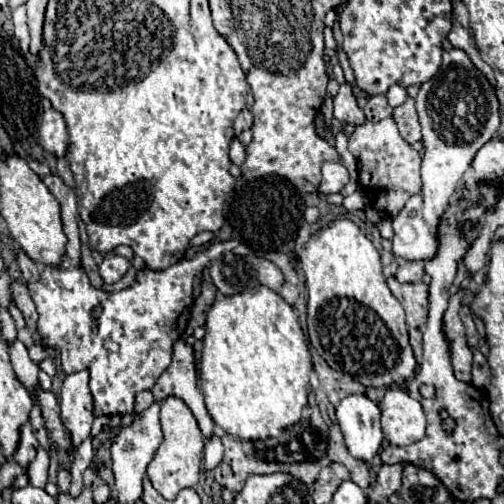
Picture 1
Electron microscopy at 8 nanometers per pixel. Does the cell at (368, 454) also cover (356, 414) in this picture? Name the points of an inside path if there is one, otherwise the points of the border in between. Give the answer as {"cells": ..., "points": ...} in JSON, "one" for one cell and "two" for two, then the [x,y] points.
{"cells":"one","points":[[364,449]]}

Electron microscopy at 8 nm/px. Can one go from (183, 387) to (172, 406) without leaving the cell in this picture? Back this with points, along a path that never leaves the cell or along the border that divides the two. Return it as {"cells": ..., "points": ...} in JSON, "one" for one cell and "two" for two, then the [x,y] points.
{"cells":"two","points":[[160,404],[167,397],[180,397],[193,412],[195,419]]}

